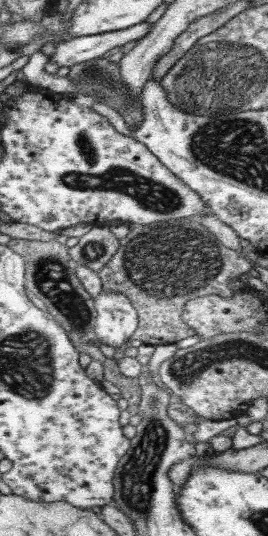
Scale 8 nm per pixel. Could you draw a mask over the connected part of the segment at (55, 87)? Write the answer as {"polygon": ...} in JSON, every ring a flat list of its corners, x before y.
{"polygon":[[41,51,30,55,29,63,21,69,25,79,38,90,56,94,81,92,82,83,76,84,69,76,59,77,45,72,48,57]]}

